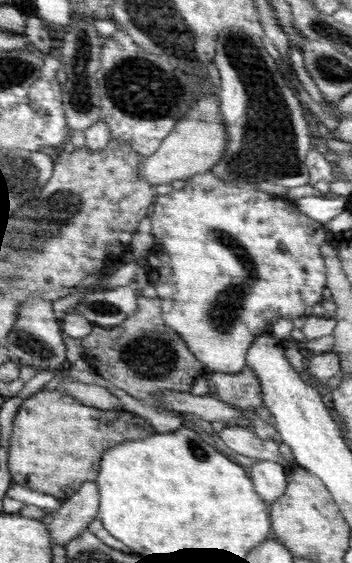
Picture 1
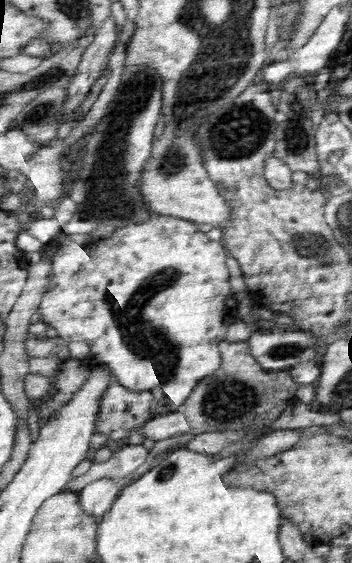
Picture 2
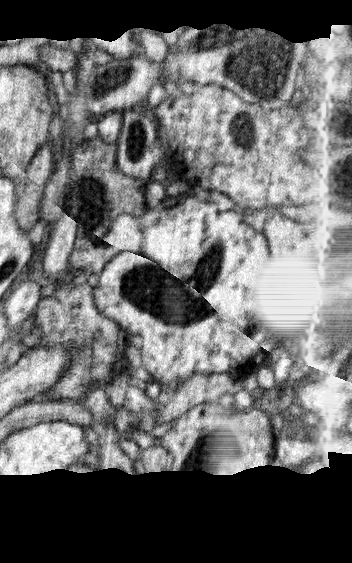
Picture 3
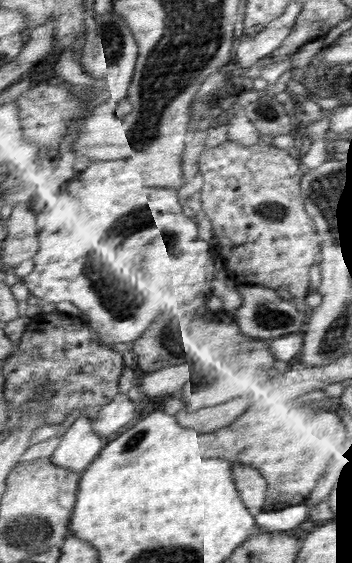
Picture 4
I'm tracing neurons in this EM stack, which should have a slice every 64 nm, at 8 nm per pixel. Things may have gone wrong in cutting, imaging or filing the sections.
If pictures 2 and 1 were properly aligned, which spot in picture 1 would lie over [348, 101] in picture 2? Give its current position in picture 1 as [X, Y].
[28, 58]

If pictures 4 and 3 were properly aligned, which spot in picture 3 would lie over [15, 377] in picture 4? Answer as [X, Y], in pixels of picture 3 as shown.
[67, 395]

